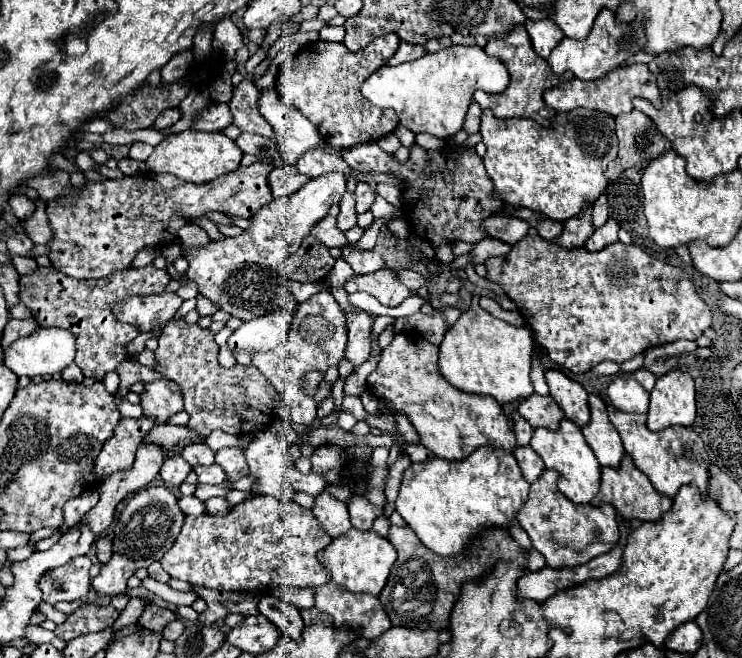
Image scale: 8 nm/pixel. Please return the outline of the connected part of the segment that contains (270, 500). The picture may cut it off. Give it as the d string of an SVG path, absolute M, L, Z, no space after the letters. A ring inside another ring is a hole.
M297 493L293 501L295 503L283 503L271 495L253 495L247 501L233 505L227 515L209 515L209 513L203 513L197 517L187 515L187 521L179 537L175 539L173 547L163 555L161 565L175 579L181 579L193 585L223 589L223 591L271 593L273 589L281 585L321 587L329 583L329 573L319 563L317 553L331 543L331 537L319 527L317 519L309 511L315 505L311 495Z

